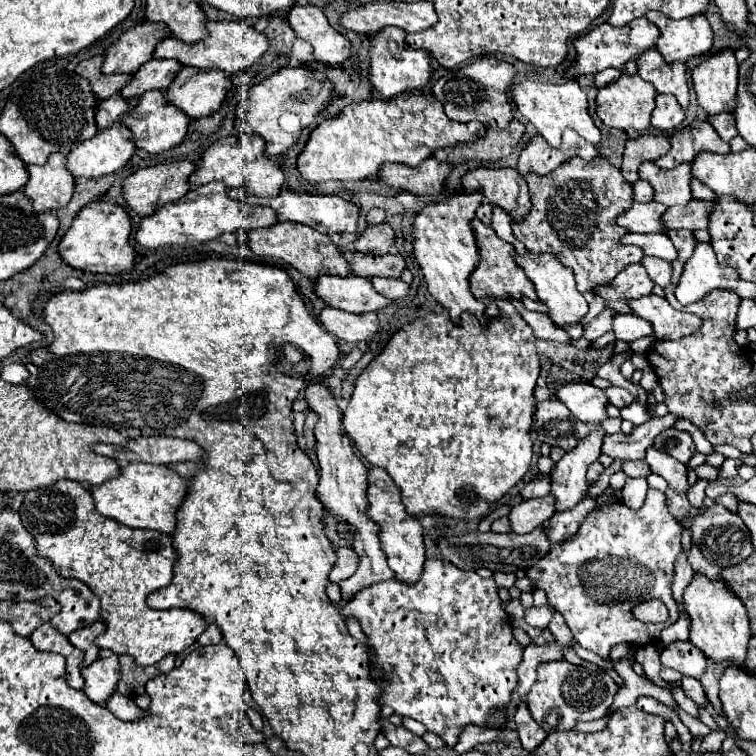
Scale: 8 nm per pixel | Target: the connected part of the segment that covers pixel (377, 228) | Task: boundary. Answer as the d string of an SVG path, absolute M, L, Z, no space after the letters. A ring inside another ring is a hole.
M387 222L367 226L365 232L353 242L353 246L357 252L387 254L391 250L391 246L395 246L395 232Z

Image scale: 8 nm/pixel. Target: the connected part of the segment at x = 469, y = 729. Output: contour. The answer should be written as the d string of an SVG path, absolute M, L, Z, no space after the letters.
M465 726L465 730L461 730L461 734L459 734L459 740L455 744L455 750L469 752L477 744L493 742L497 734L499 734L497 730L485 730L485 728L479 728L479 726Z

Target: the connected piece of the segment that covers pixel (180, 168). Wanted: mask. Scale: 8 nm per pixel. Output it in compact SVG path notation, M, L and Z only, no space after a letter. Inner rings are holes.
M169 162L169 164L157 164L151 168L143 168L137 170L135 174L131 174L125 184L123 184L123 196L127 200L127 204L141 216L149 216L155 214L163 204L173 202L177 198L183 198L189 192L189 176L191 172L195 172L195 164L193 162Z

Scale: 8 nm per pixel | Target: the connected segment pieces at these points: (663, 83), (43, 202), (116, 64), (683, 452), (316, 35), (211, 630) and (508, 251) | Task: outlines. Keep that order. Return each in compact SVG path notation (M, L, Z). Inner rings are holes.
M647 50L637 58L639 76L651 82L663 94L675 94L677 102L687 110L689 106L689 86L687 86L687 66L683 62L665 62L657 50Z
M53 152L43 166L27 166L29 182L23 192L31 198L33 210L49 212L67 206L73 196L75 178L65 166L65 154Z
M143 22L137 24L133 28L129 28L115 44L111 44L105 50L105 62L103 62L103 72L105 74L135 74L145 62L149 62L153 58L153 50L155 46L163 40L169 38L171 32L167 30L167 26L163 24L151 24L151 22Z
M677 428L661 432L655 438L655 448L661 452L669 452L673 458L677 458L683 464L695 454L695 444L693 444L691 434Z
M295 4L289 10L287 20L295 34L313 46L317 62L341 66L351 58L351 42L327 22L325 14L317 6Z
M209 624L209 628L199 636L199 640L197 640L197 644L199 646L207 646L207 644L219 644L223 640L223 634L221 634L221 630L219 630L219 626L217 624Z
M473 220L473 230L477 236L477 246L481 252L481 264L475 268L473 276L471 276L471 294L481 300L485 304L485 314L489 318L495 318L499 314L497 304L493 304L495 300L521 300L521 298L537 298L535 286L533 282L529 282L529 278L525 276L525 272L521 270L521 266L515 262L515 246L501 240L495 230L491 226L485 226L481 220Z

